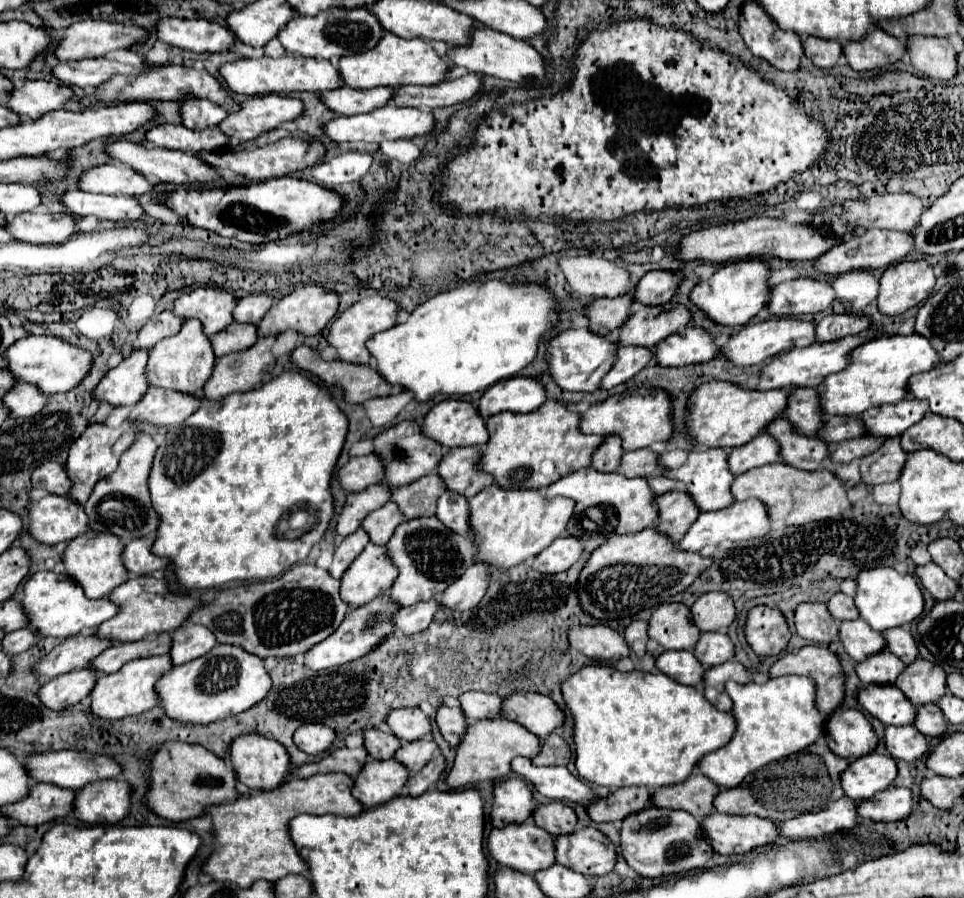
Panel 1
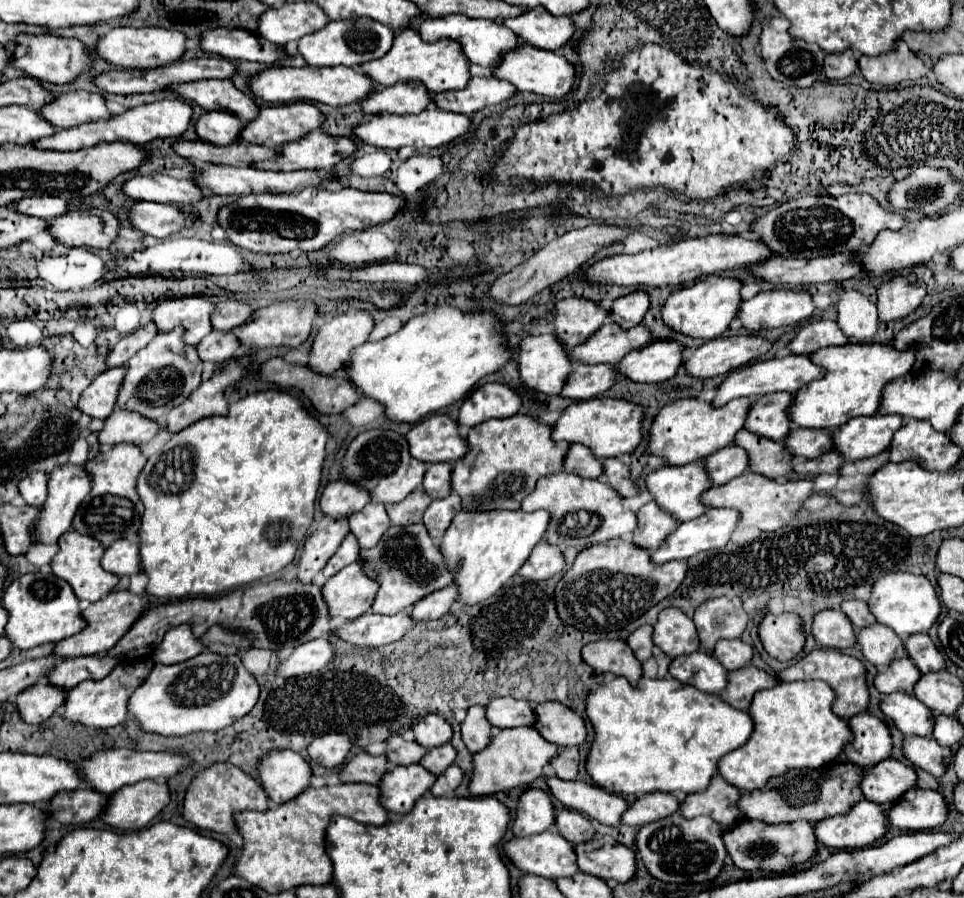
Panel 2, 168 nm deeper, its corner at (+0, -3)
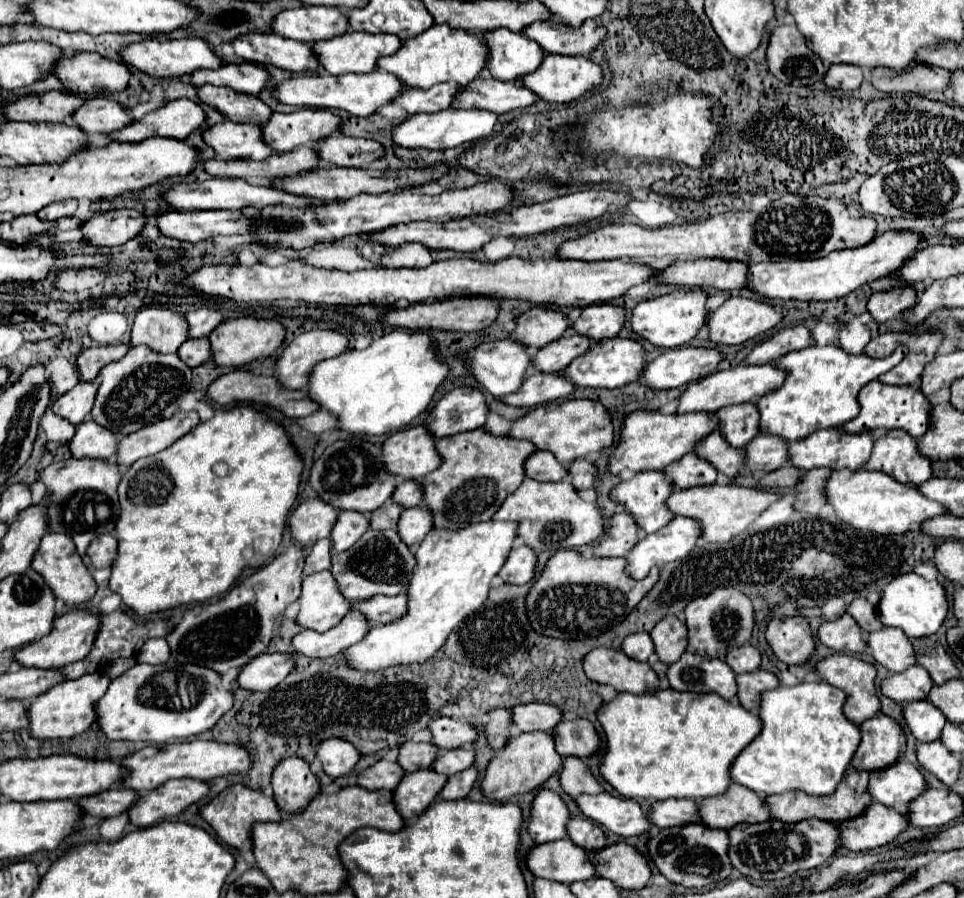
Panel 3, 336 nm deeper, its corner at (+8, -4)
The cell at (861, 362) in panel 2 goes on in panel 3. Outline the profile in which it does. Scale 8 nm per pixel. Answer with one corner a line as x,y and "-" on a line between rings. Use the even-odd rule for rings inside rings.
900,345
890,357
870,359
866,355
848,355
840,347
806,347
780,357
774,367
786,373
784,383
762,395
756,401
760,411
760,431
768,435
778,435
788,443
808,437
818,429
838,427
858,415
858,391
878,379
882,373
890,371
906,357
906,347

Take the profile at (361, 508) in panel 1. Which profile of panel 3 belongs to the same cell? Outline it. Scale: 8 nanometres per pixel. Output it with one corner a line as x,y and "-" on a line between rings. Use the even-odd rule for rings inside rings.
290,545
282,555
246,577
218,603
204,603
188,609
182,621
166,635
172,659
178,663
202,665
220,675
252,661
268,647
274,629
280,627
284,619
284,609
300,597
302,565
304,549

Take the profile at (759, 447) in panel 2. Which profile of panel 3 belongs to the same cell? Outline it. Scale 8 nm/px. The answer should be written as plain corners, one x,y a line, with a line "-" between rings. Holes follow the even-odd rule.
714,431
710,435
706,435
702,441
698,441
698,445
694,445
692,449
698,457
702,457
704,461
710,461
710,465
714,465
714,469
718,473
724,473
728,477
734,477
742,471
742,467
746,465
742,449
734,449
730,445
726,445
726,439

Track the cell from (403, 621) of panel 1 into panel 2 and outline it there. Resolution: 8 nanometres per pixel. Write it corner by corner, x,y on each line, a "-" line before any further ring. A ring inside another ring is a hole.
366,612
352,622
344,622
334,634
356,646
378,648
400,640
412,626
414,620
410,620
410,612
398,612
394,616

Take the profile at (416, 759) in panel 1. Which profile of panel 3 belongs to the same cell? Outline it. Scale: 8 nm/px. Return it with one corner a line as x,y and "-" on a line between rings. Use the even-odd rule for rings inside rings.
460,747
460,749
450,749
450,751
442,751
440,757
434,761
434,771
438,773
446,773
446,775
454,775
460,773
462,769
468,769
474,765
476,759
476,751
472,747

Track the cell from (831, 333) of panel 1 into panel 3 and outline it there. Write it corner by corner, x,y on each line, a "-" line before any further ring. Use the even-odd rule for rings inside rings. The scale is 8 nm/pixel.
804,325
788,327
788,329
778,331
776,335
766,339
764,343
756,345
748,353
746,363
748,365
766,365
766,363
780,359
782,355
786,355
790,351
798,351
798,349
804,349
810,345
812,345
812,337

